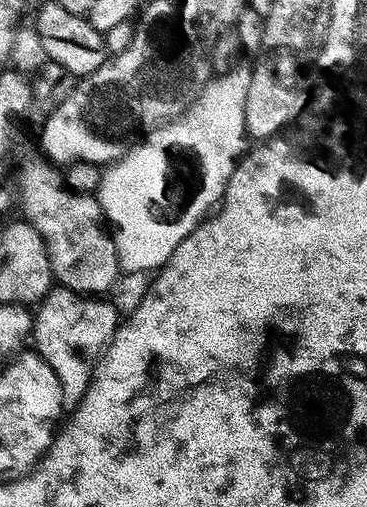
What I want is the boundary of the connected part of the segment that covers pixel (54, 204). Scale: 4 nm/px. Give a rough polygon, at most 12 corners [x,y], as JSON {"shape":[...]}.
{"shape":[[46,160],[20,170],[23,221],[53,279],[108,296],[122,278],[99,201]]}

